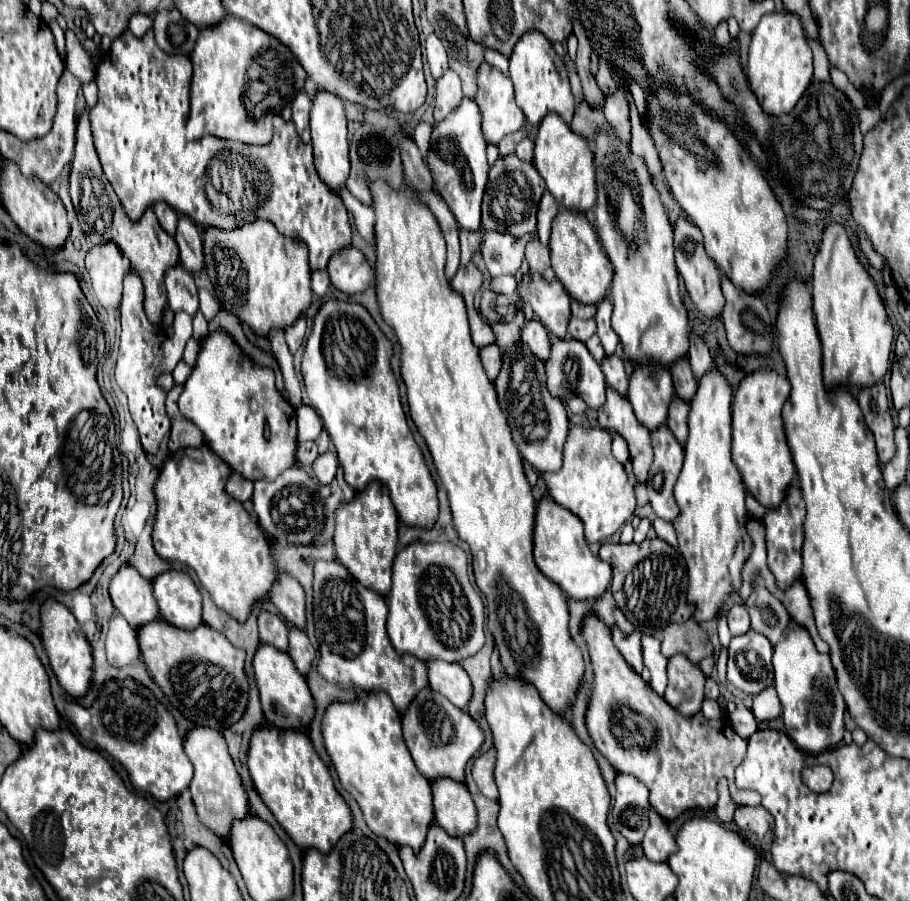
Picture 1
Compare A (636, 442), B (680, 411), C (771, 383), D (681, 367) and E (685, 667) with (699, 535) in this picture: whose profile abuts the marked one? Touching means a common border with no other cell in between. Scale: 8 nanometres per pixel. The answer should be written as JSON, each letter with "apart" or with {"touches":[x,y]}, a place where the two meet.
{"A":"apart","B":{"touches":[687,423]},"C":{"touches":[731,444]},"D":{"touches":[695,392]},"E":"apart"}

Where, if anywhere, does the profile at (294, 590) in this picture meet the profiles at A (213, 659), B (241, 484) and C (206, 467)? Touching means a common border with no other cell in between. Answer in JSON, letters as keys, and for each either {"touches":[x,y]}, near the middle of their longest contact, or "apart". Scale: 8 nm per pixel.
{"A":"apart","B":"apart","C":{"touches":[271,586]}}

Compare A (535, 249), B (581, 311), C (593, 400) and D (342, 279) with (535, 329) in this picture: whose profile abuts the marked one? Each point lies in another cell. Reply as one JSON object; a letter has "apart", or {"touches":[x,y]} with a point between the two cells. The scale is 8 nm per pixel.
{"A":"apart","B":"apart","C":{"touches":[549,352]},"D":"apart"}

